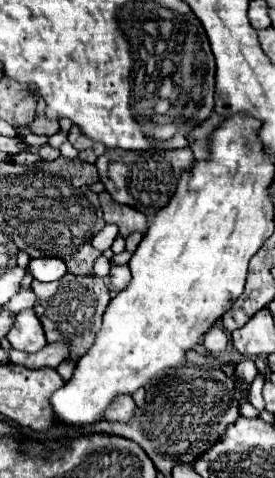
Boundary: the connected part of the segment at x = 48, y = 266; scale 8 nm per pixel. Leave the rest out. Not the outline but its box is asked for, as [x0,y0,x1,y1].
[28,258,68,282]

